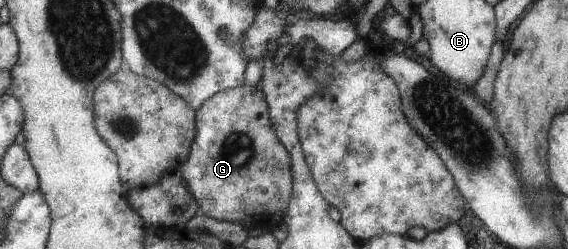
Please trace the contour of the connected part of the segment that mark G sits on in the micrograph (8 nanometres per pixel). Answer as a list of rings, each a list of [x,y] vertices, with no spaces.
[[[238,86],[229,88],[228,90],[220,90],[216,94],[212,94],[201,106],[198,106],[196,111],[196,137],[193,139],[189,147],[188,157],[182,163],[182,167],[178,169],[182,179],[185,180],[186,187],[192,192],[194,199],[197,200],[198,207],[202,210],[202,216],[206,216],[218,221],[234,222],[246,227],[254,229],[261,226],[268,231],[277,227],[282,221],[286,213],[289,199],[291,196],[292,179],[290,173],[290,157],[288,151],[284,149],[281,140],[277,138],[275,131],[272,131],[270,125],[271,119],[268,119],[268,104],[265,100],[265,94],[256,86]]]

